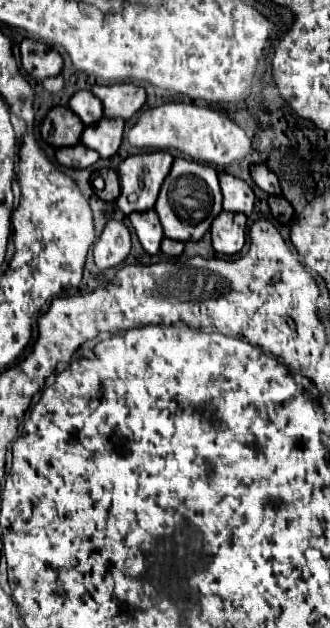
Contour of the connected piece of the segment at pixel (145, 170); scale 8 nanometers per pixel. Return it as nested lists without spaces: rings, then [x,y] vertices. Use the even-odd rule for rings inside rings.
[[[165,152],[153,154],[135,154],[121,162],[119,180],[121,180],[121,196],[117,198],[117,206],[123,214],[145,212],[155,206],[159,188],[169,174],[173,164],[173,156]],[[137,194],[137,202],[129,204],[127,196]]]

